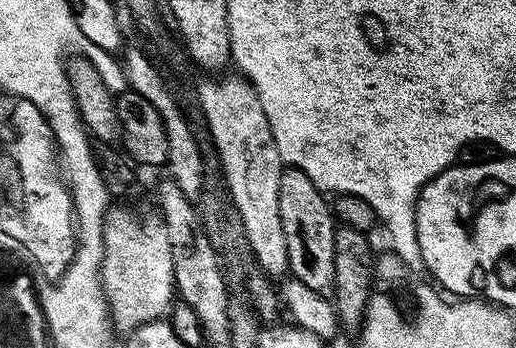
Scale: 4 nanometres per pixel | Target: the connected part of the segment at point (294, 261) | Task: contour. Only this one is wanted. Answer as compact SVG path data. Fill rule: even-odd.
M287 167L281 177L281 193L277 196L281 205L281 229L285 229L287 265L290 274L301 285L320 293L333 288L333 257L335 256L335 229L337 220L329 206L329 199L305 173L296 167Z

